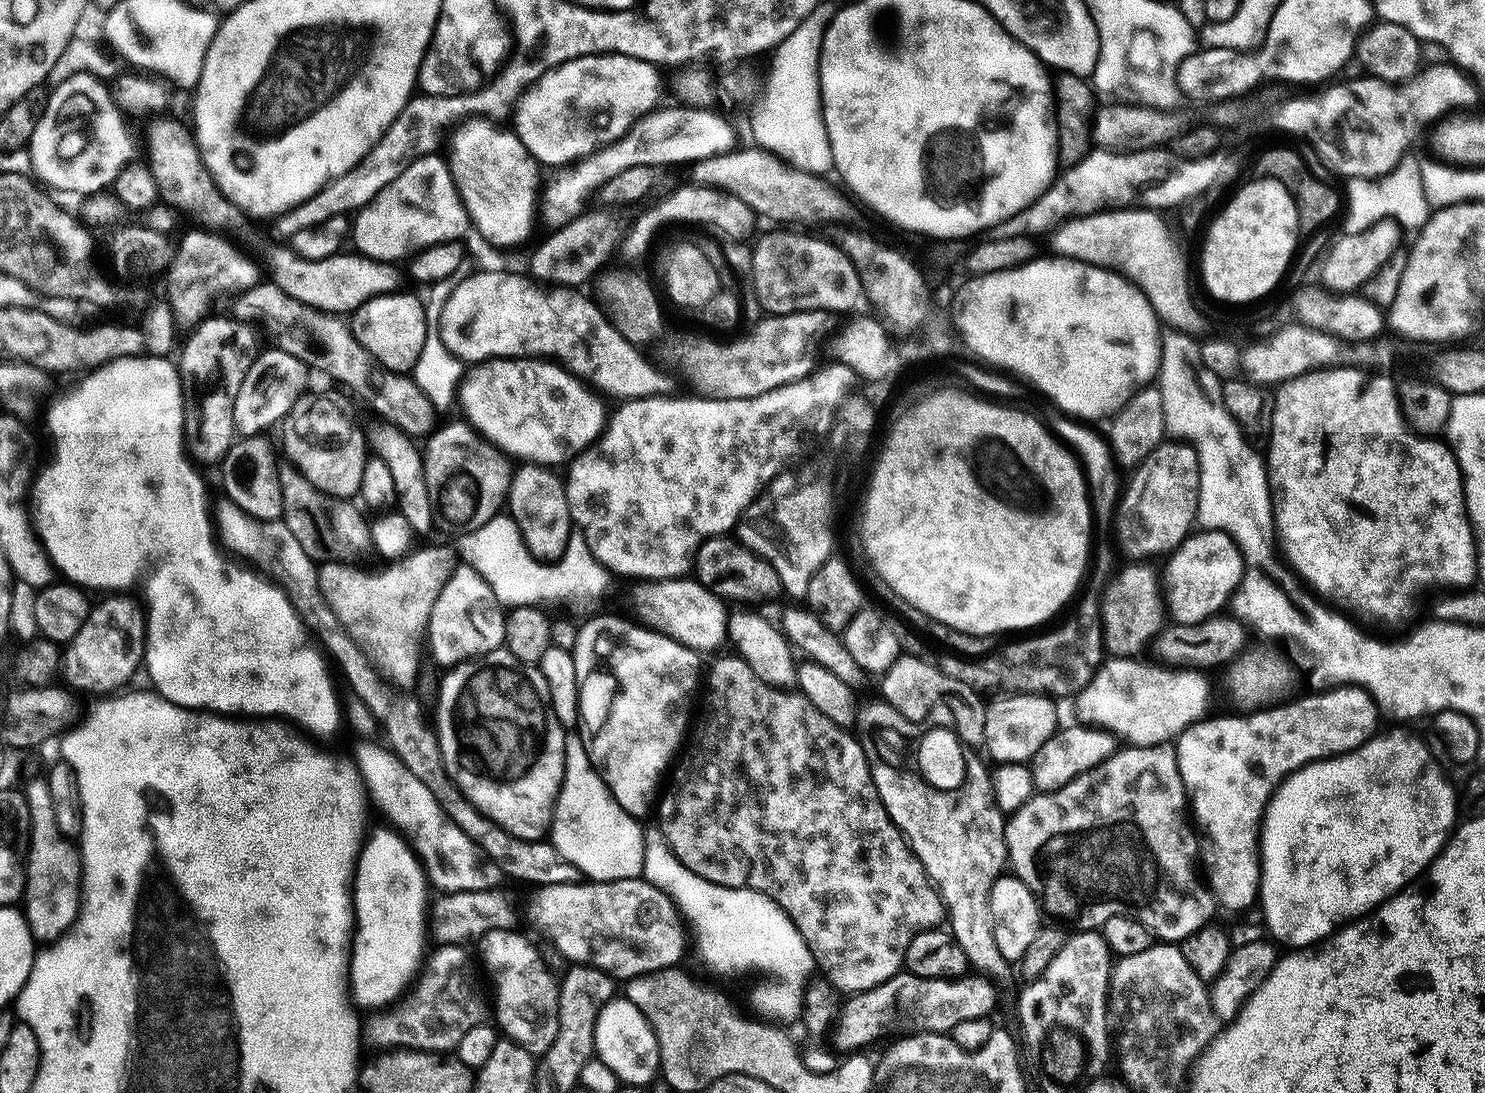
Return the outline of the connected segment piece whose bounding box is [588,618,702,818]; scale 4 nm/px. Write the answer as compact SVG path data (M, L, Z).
M624 618L621 624L612 624L612 628L624 628L624 632L620 632L620 648L616 648L616 676L620 676L620 700L616 700L616 708L612 708L608 724L604 724L604 732L596 736L596 748L592 748L588 756L596 756L596 761L592 765L598 770L602 782L606 782L618 806L622 806L626 814L644 818L651 808L653 811L657 803L658 793L661 791L660 779L663 778L664 771L666 776L670 765L677 759L685 743L686 733L690 728L688 711L692 708L692 695L695 694L696 687L700 688L702 684L702 668L700 672L702 656L693 648L687 648L662 632L657 632L643 623L635 623L631 619Z

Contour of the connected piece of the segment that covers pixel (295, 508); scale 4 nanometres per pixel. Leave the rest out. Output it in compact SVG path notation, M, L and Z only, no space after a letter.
M284 462L279 465L280 485L284 499L284 514L282 522L298 538L298 546L306 550L309 558L319 561L327 558L332 562L356 562L359 556L364 556L372 548L372 533L369 521L364 521L365 513L352 505L351 499L337 500L318 491L301 472Z

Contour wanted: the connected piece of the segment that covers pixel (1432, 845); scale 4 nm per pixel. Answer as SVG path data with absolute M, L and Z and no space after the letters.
M1396 726L1393 732L1381 731L1360 748L1352 752L1343 752L1341 756L1330 756L1327 760L1315 760L1297 772L1291 772L1281 780L1264 809L1264 818L1260 825L1260 894L1259 907L1262 909L1262 920L1272 931L1271 939L1281 945L1289 944L1292 950L1315 946L1321 940L1328 939L1337 928L1361 917L1367 916L1374 908L1379 908L1397 892L1403 892L1427 869L1436 859L1437 854L1444 849L1453 831L1458 812L1458 792L1452 789L1450 781L1444 777L1438 761L1432 757L1432 752L1416 736L1403 732L1403 727Z

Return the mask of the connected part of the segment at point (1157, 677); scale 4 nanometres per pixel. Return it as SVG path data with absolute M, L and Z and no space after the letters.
M1118 656L1105 659L1094 678L1074 697L1076 716L1081 725L1103 728L1129 745L1141 748L1175 741L1180 733L1205 715L1208 706L1208 680L1200 670L1177 670L1157 663L1143 664L1143 659Z

